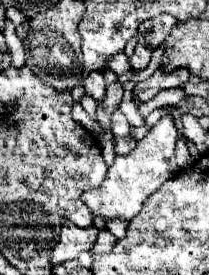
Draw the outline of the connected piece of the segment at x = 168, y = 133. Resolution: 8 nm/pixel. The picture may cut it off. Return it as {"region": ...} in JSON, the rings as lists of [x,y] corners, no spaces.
{"region":[[[163,117],[147,137],[137,141],[137,147],[131,153],[115,155],[113,165],[107,169],[105,181],[83,195],[83,203],[91,209],[93,217],[101,217],[103,221],[131,221],[141,211],[147,197],[179,173],[179,167],[175,163],[175,141],[177,129],[169,117]]]}

